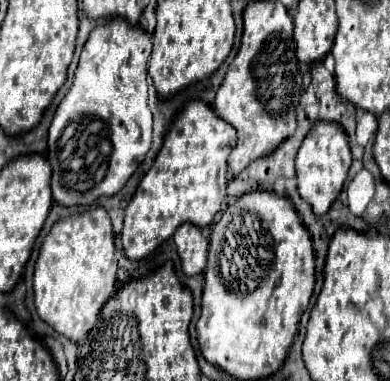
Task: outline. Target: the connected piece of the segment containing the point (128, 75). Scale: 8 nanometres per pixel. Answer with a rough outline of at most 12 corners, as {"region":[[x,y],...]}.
{"region":[[98,25],[58,105],[60,205],[116,195],[152,145],[152,33]]}

